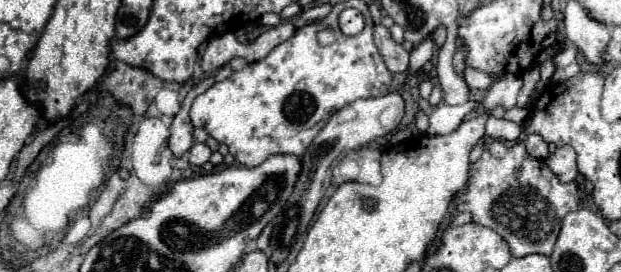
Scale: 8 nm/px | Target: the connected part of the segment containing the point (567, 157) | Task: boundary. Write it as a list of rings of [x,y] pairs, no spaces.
[[[560,146],[554,154],[550,154],[546,158],[548,168],[554,172],[554,176],[562,182],[574,182],[578,176],[578,168],[576,168],[576,152],[572,146]]]

